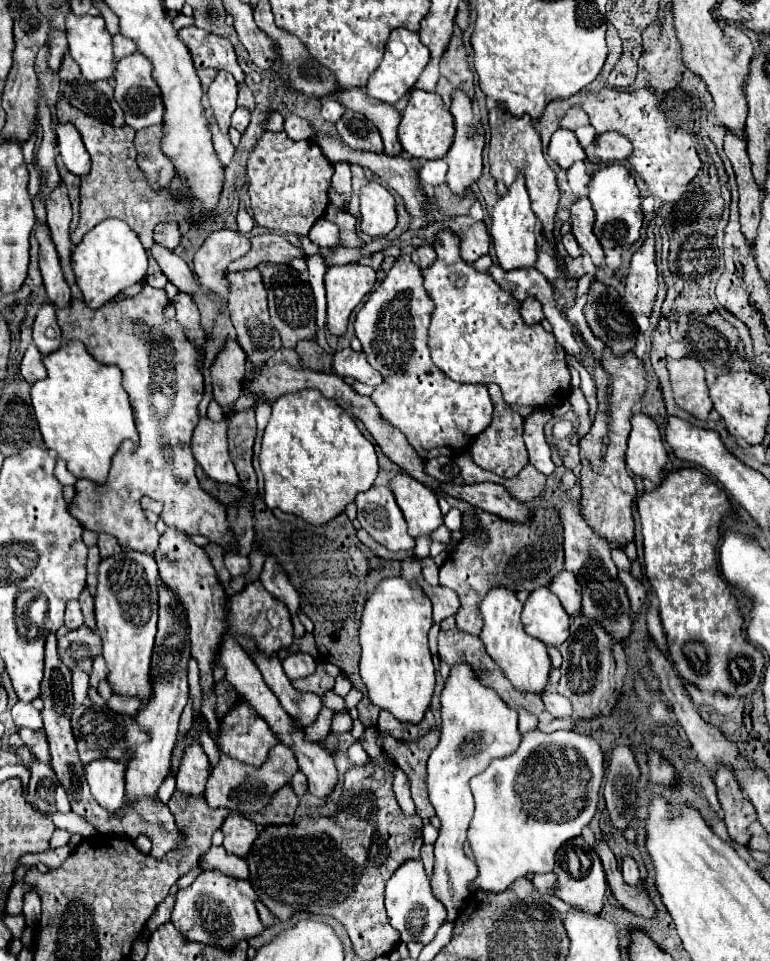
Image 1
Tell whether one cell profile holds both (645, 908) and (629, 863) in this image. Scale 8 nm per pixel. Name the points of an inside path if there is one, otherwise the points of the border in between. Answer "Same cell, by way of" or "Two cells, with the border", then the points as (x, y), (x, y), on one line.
Two cells, with the border (621, 867), (624, 880), (629, 885), (637, 885), (637, 883), (640, 882)

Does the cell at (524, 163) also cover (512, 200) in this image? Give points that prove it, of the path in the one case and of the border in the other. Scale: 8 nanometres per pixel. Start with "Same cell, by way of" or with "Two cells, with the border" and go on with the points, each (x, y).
Two cells, with the border (508, 188), (519, 177), (524, 177), (531, 200), (531, 207), (537, 216), (537, 221)

